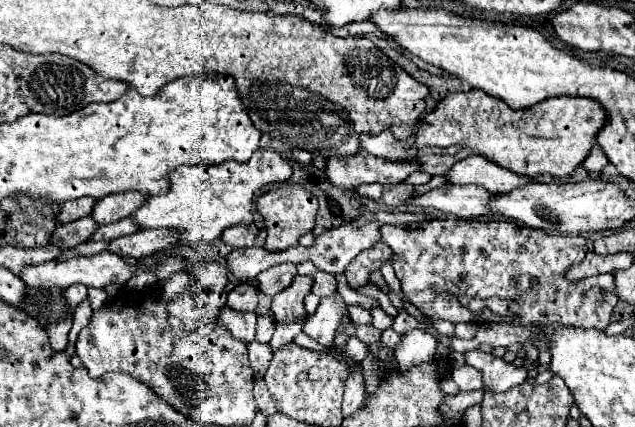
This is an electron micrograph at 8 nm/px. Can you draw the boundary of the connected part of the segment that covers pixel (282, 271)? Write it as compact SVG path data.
M280 263L280 265L274 265L258 275L258 289L264 295L274 297L282 289L286 289L294 277L296 277L296 265L294 263Z

